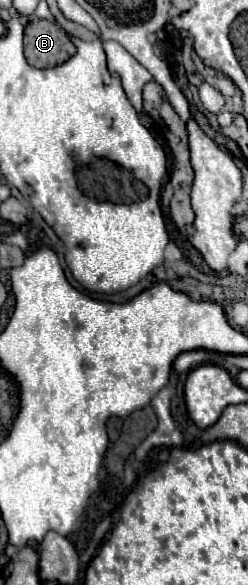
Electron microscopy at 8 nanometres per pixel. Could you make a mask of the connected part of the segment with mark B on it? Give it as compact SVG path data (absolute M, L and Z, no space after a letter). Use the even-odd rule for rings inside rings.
M34 19L24 29L24 55L32 67L54 67L76 53L70 37L52 21Z

